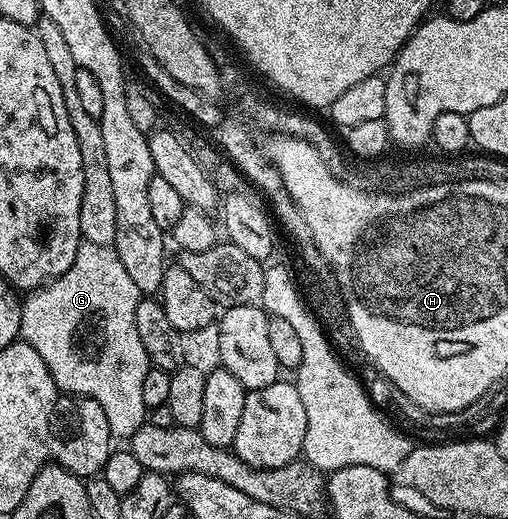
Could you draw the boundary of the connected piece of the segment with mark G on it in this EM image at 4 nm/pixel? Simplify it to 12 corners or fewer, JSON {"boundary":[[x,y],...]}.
{"boundary":[[111,246],[21,302],[22,341],[111,437],[149,418],[140,297]]}

